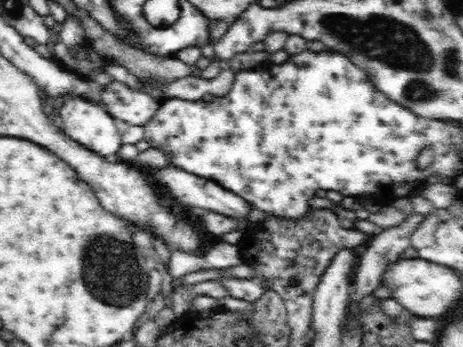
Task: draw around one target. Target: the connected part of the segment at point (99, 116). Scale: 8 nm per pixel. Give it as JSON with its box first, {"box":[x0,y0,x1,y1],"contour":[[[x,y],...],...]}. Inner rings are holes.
{"box":[61,99,121,159],"contour":[[[65,99],[61,109],[65,135],[106,159],[117,159],[121,146],[121,133],[113,116],[93,101]]]}

